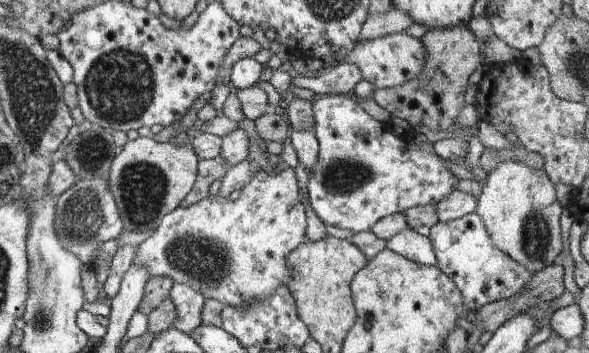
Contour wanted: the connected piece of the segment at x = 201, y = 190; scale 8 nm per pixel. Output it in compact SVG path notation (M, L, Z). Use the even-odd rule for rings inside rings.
M221 156L210 160L200 160L198 163L198 178L194 188L180 203L180 206L188 207L208 196L209 188L216 180L222 179L231 169L230 165Z

